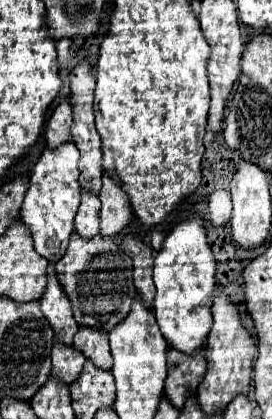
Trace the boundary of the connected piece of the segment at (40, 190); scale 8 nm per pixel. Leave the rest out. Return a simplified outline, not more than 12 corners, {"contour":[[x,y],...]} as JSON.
{"contour":[[74,142],[44,150],[20,220],[34,250],[62,258],[80,206]]}

